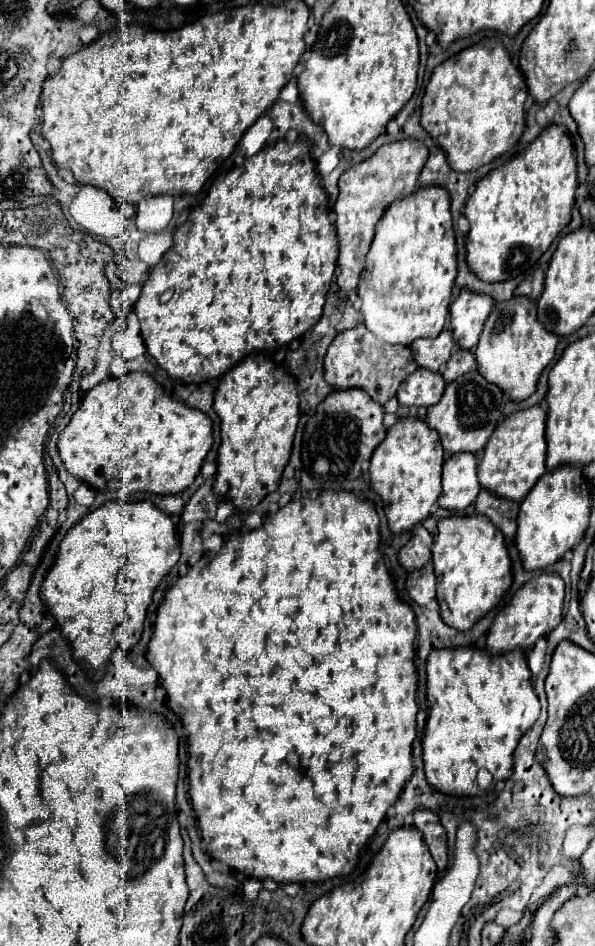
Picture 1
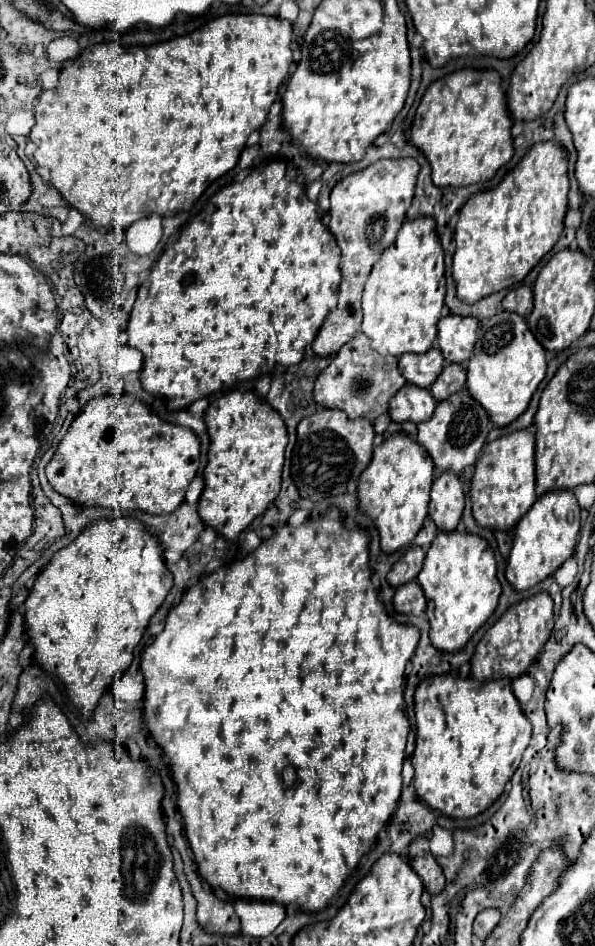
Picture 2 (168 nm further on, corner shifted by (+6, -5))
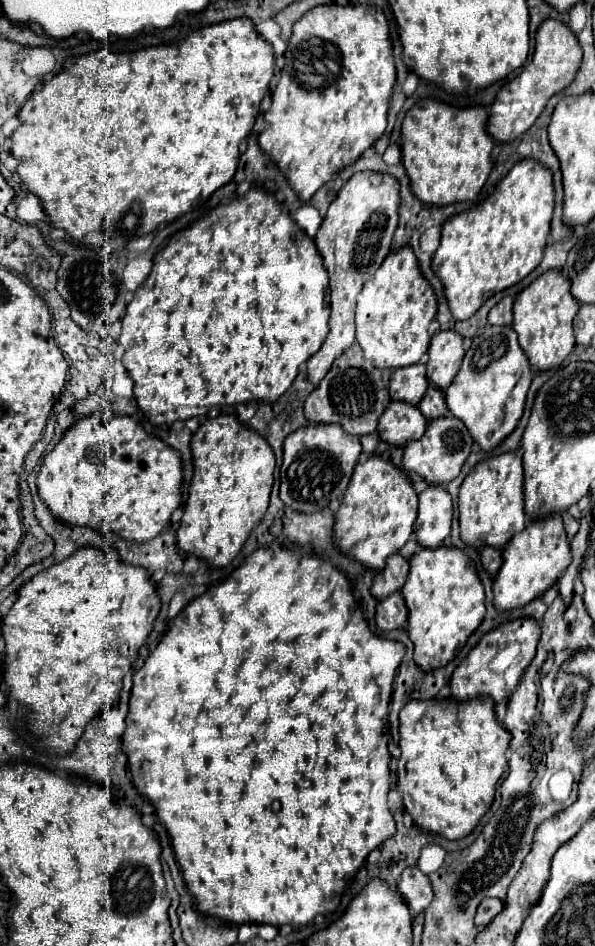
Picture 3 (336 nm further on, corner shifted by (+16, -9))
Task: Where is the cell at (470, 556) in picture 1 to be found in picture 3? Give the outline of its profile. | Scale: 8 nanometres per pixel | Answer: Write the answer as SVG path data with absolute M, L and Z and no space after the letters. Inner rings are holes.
M454 547L422 549L410 559L410 573L402 587L408 607L406 633L414 643L414 661L422 671L448 665L484 619L484 587L470 557Z

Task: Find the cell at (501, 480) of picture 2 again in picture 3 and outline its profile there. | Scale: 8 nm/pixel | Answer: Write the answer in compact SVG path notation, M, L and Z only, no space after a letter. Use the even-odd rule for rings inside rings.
M504 453L478 463L460 485L460 537L468 547L498 547L502 549L512 535L526 527L524 495L522 495L522 459L518 453Z

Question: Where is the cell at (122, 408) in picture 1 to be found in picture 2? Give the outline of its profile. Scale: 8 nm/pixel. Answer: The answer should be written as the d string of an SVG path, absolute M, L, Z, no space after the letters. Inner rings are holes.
M100 395L90 399L68 427L50 463L46 465L46 477L50 479L54 489L58 489L62 495L78 505L142 509L154 515L162 515L174 511L184 501L186 489L198 471L198 457L200 439L190 427L162 421L156 413L148 411L148 407L134 395Z

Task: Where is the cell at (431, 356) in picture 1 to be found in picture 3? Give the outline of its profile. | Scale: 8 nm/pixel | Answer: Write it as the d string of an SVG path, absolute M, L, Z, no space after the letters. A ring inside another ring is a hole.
M416 363L412 367L400 367L392 373L390 379L390 397L392 401L406 401L418 405L428 389L426 365Z

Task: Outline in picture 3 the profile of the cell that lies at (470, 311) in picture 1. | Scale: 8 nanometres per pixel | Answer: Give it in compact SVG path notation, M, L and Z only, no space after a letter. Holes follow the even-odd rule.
M438 331L428 349L428 381L444 391L456 373L460 371L460 363L464 359L464 347L462 347L462 337L456 335L454 331Z

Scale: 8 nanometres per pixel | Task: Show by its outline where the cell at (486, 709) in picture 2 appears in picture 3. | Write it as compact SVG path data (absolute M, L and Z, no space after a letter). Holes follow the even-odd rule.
M478 697L478 699L472 699L472 701L454 701L454 699L430 699L428 703L408 703L408 707L404 707L400 711L400 759L398 759L398 791L402 793L402 803L404 803L404 809L406 813L410 813L410 817L414 819L414 825L424 829L424 831L430 831L430 833L438 833L442 835L444 839L462 839L466 835L472 833L472 829L480 823L480 819L484 817L484 813L490 809L492 801L494 801L494 795L496 795L496 785L498 781L506 775L508 771L508 759L506 759L506 749L508 749L508 743L510 743L510 737L506 735L504 727L498 723L496 715L494 715L494 705L492 705L492 699L484 699L484 697Z

